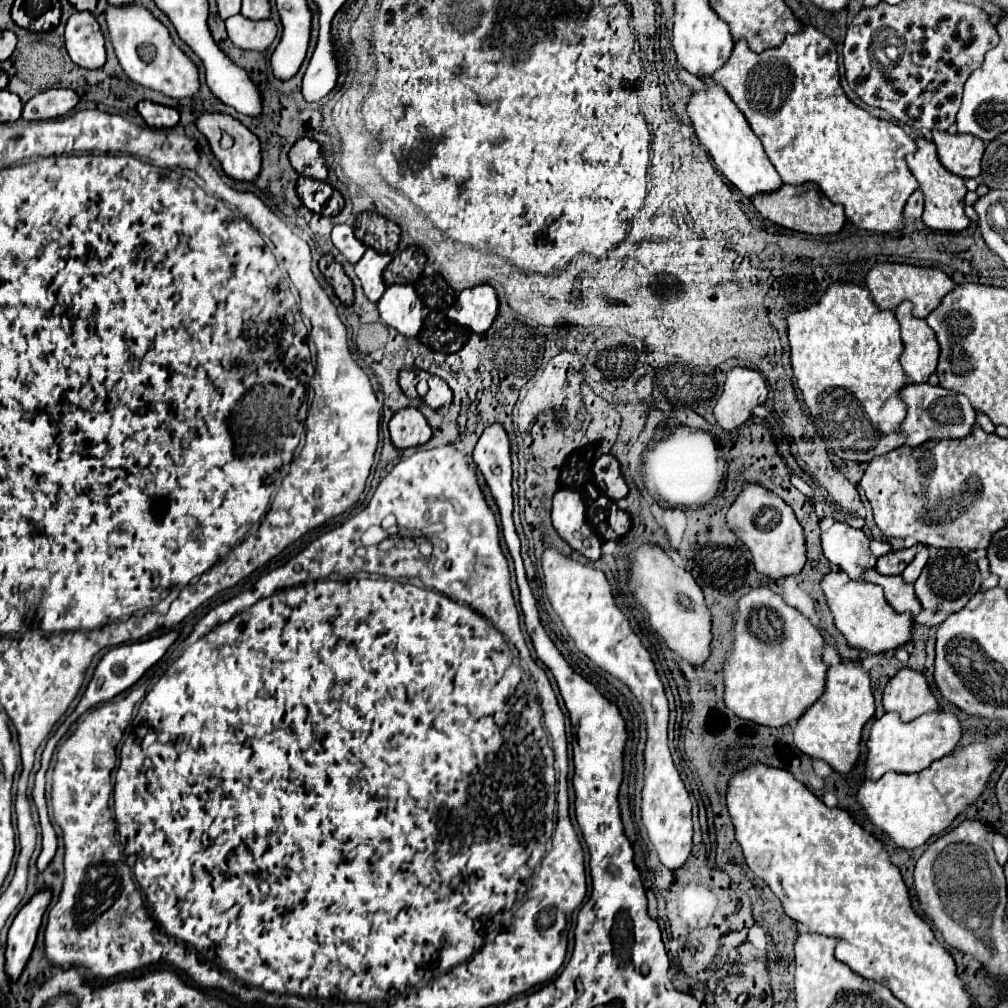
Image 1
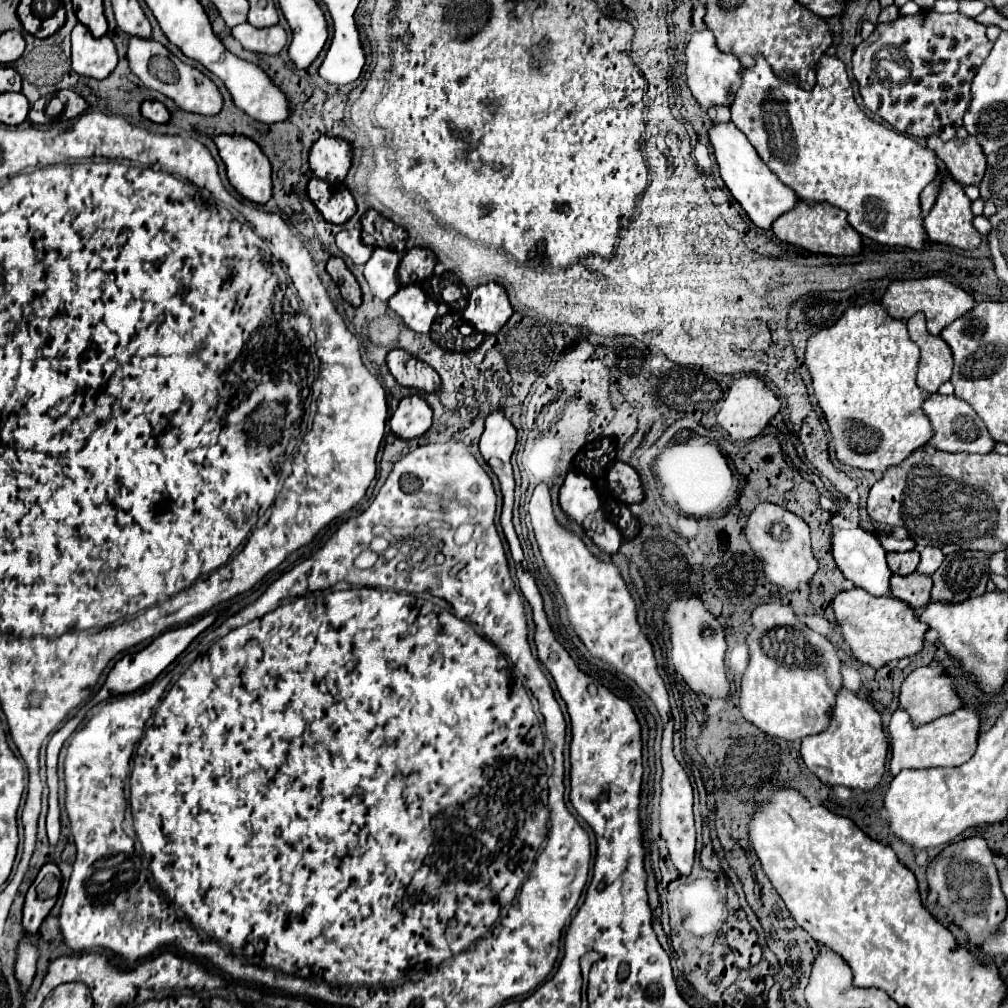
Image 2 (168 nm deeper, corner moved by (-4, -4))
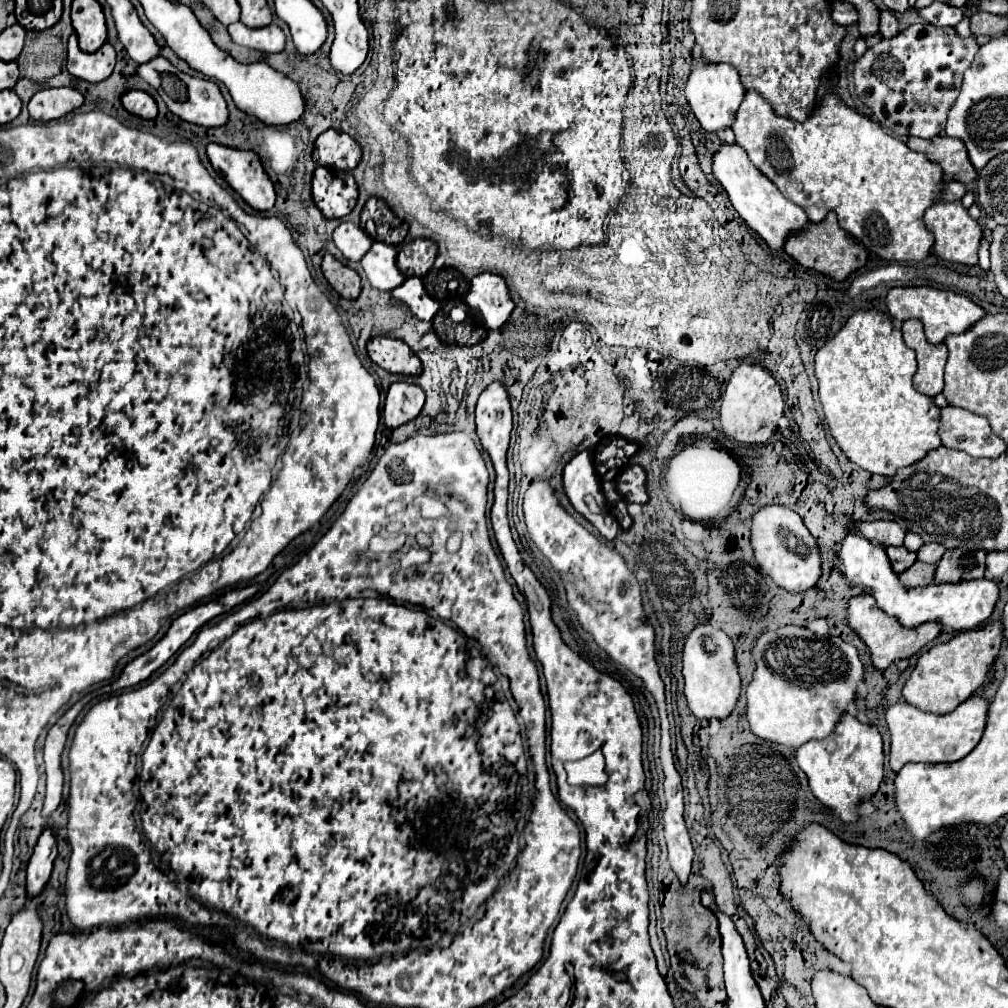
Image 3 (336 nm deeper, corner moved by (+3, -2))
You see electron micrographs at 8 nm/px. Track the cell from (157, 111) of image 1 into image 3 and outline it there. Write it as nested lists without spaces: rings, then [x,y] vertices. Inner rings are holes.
[[[129,91],[121,97],[121,101],[123,101],[123,107],[137,117],[143,117],[143,119],[157,117],[157,103],[145,91]]]

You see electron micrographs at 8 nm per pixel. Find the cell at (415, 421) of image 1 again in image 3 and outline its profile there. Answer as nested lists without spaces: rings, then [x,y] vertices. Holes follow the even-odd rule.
[[[393,383],[387,391],[383,405],[383,423],[387,429],[397,429],[409,421],[413,421],[425,403],[425,393],[417,385],[409,383]]]

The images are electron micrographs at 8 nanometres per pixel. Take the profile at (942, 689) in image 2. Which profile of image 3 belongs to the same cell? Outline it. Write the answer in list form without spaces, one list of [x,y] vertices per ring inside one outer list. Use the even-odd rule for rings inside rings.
[[[993,621],[985,625],[983,629],[973,629],[973,631],[963,631],[955,639],[947,643],[933,645],[927,649],[919,659],[915,669],[911,671],[909,679],[905,681],[903,687],[903,699],[927,713],[935,715],[945,715],[953,711],[957,705],[961,705],[987,677],[987,671],[991,669],[999,645],[1003,639],[1003,625]]]

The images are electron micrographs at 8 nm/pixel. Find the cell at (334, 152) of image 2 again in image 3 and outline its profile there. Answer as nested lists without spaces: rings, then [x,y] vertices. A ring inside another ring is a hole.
[[[329,129],[317,137],[313,159],[321,167],[343,172],[353,171],[361,159],[361,147],[347,133]]]

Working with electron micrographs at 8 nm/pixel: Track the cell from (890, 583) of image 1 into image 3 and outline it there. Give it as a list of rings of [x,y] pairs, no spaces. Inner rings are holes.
[[[913,563],[907,571],[903,571],[899,575],[901,585],[905,589],[915,589],[915,587],[925,587],[933,583],[933,573],[935,573],[935,565],[927,565],[927,563]]]

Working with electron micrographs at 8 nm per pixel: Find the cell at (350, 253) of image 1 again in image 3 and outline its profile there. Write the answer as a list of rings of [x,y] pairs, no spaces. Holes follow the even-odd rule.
[[[341,223],[333,231],[333,243],[349,261],[361,261],[371,247],[371,237],[355,223]]]

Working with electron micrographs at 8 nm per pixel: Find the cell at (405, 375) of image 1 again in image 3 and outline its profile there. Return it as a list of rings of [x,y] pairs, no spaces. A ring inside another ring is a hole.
[[[373,337],[367,343],[369,357],[373,363],[383,367],[389,373],[399,375],[421,375],[423,365],[419,357],[399,339],[387,339],[387,337]]]

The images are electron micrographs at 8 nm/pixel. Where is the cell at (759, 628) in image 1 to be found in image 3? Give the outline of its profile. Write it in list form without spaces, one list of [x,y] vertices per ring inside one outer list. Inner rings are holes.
[[[797,625],[763,631],[753,645],[753,657],[757,667],[745,689],[747,721],[757,737],[783,743],[787,747],[801,747],[811,739],[825,739],[833,731],[841,713],[847,711],[849,701],[853,701],[857,681],[863,679],[863,665],[853,645],[845,643],[841,637],[817,637],[807,627]]]

